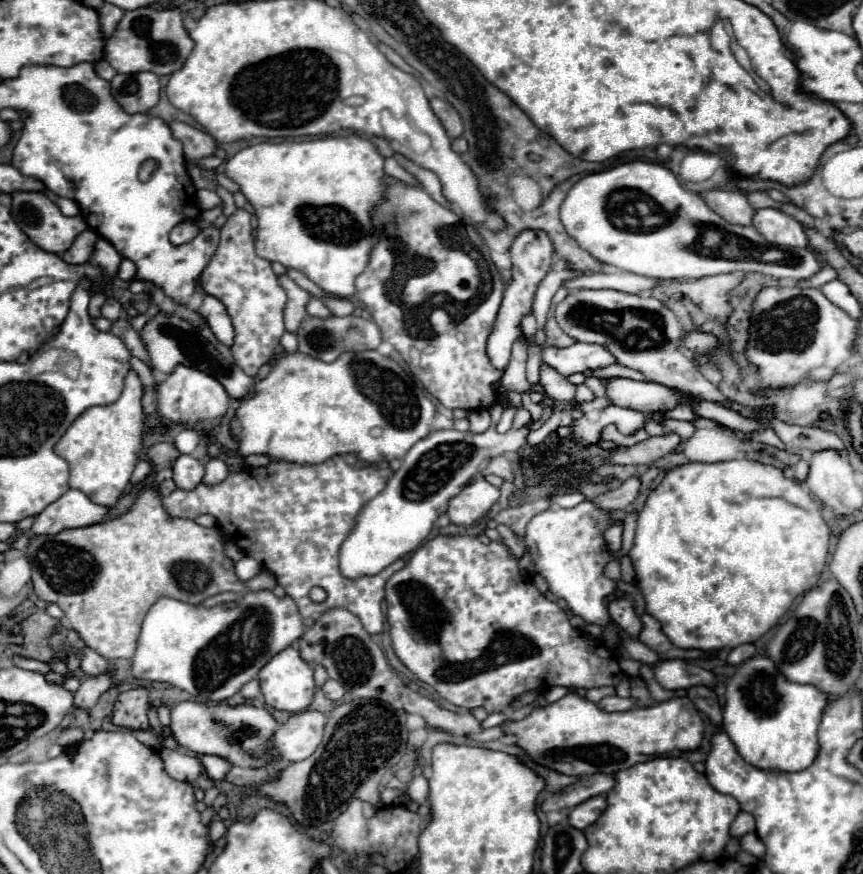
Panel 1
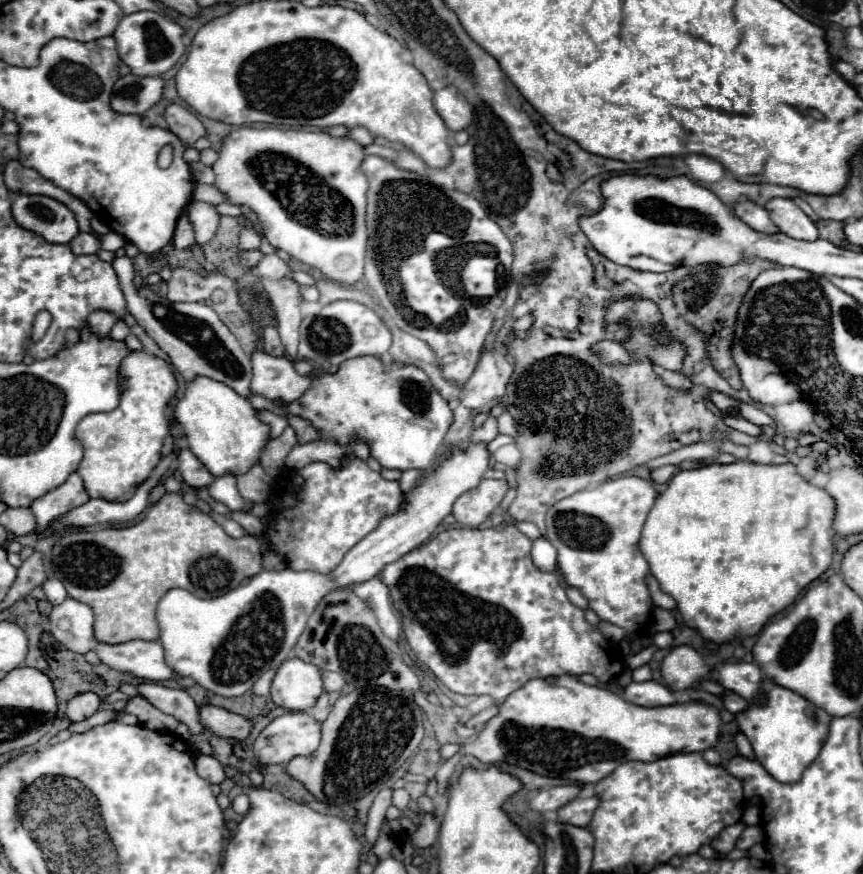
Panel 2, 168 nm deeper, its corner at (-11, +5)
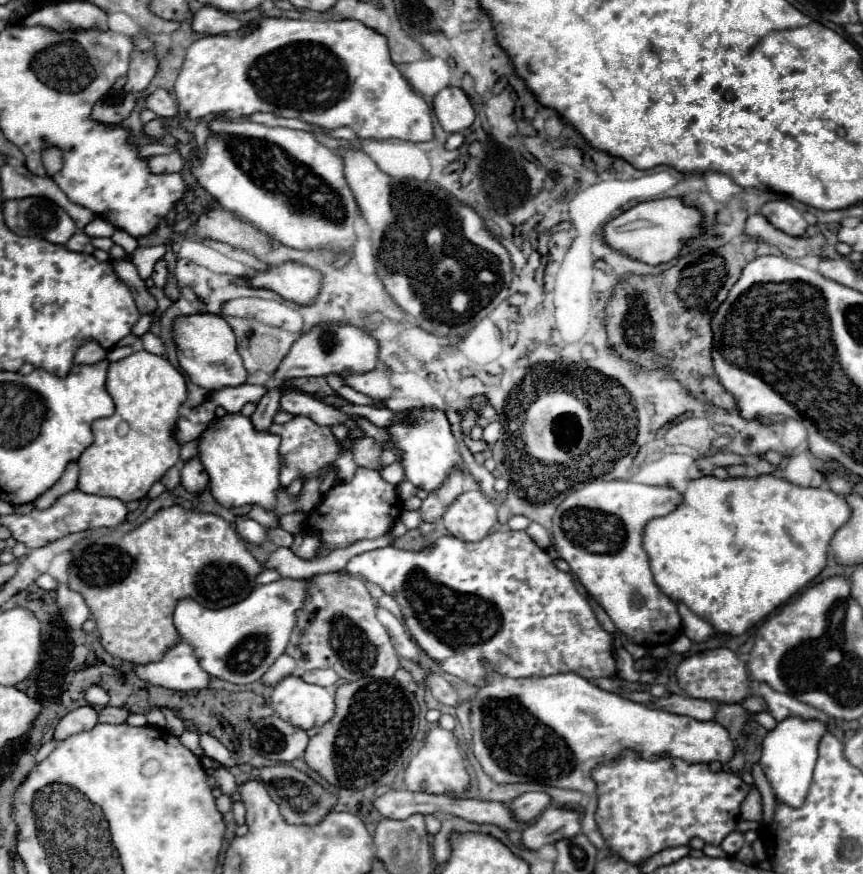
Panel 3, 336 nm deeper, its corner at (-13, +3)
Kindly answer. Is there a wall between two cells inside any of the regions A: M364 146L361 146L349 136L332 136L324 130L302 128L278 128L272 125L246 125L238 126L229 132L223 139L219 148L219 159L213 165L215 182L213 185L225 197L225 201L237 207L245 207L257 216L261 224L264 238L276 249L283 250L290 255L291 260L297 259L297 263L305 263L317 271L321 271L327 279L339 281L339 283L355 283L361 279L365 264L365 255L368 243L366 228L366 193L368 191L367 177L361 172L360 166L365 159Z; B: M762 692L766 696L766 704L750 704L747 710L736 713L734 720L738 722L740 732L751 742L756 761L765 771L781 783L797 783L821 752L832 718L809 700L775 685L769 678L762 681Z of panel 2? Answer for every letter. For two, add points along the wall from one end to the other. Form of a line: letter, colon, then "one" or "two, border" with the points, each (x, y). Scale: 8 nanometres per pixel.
A: one
B: one

